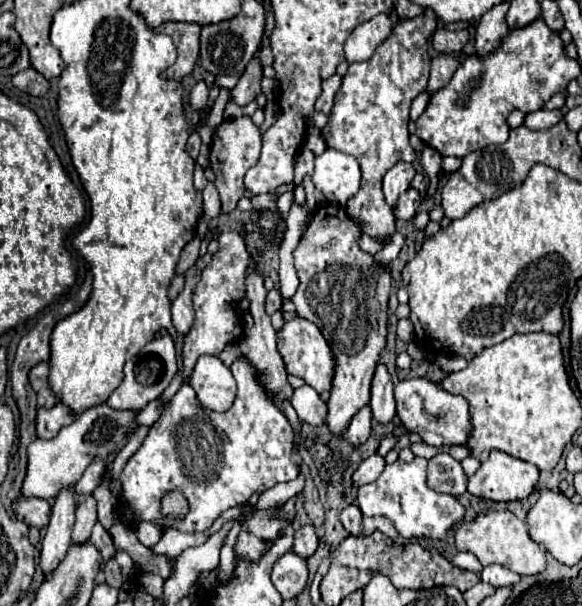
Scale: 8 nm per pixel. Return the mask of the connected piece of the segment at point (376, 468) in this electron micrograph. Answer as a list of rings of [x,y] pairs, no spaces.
[[[378,453],[366,457],[360,463],[360,467],[354,471],[354,477],[352,477],[354,479],[354,485],[364,485],[364,483],[376,481],[378,475],[384,471],[384,467],[386,467],[386,463],[384,463],[384,459]]]

